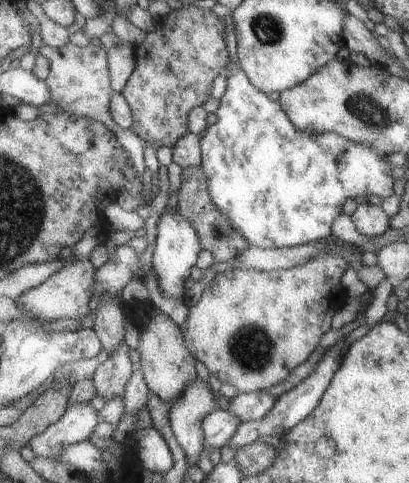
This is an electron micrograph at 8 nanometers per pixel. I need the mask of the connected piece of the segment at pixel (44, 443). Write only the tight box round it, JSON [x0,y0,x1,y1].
[29,401,101,461]

